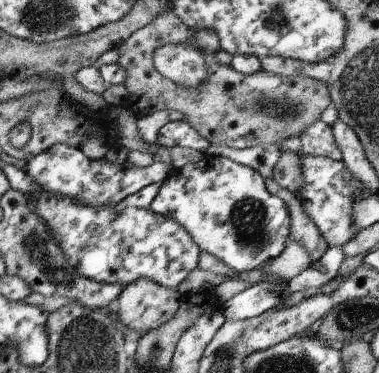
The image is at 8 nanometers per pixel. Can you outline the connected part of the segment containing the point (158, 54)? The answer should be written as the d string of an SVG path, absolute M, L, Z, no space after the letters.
M195 30L189 42L181 44L167 44L155 48L153 52L154 68L162 75L168 82L173 82L175 85L182 88L200 88L205 78L207 78L207 67L205 58L210 53L219 52L221 50L221 42L217 38L217 34L213 30Z

